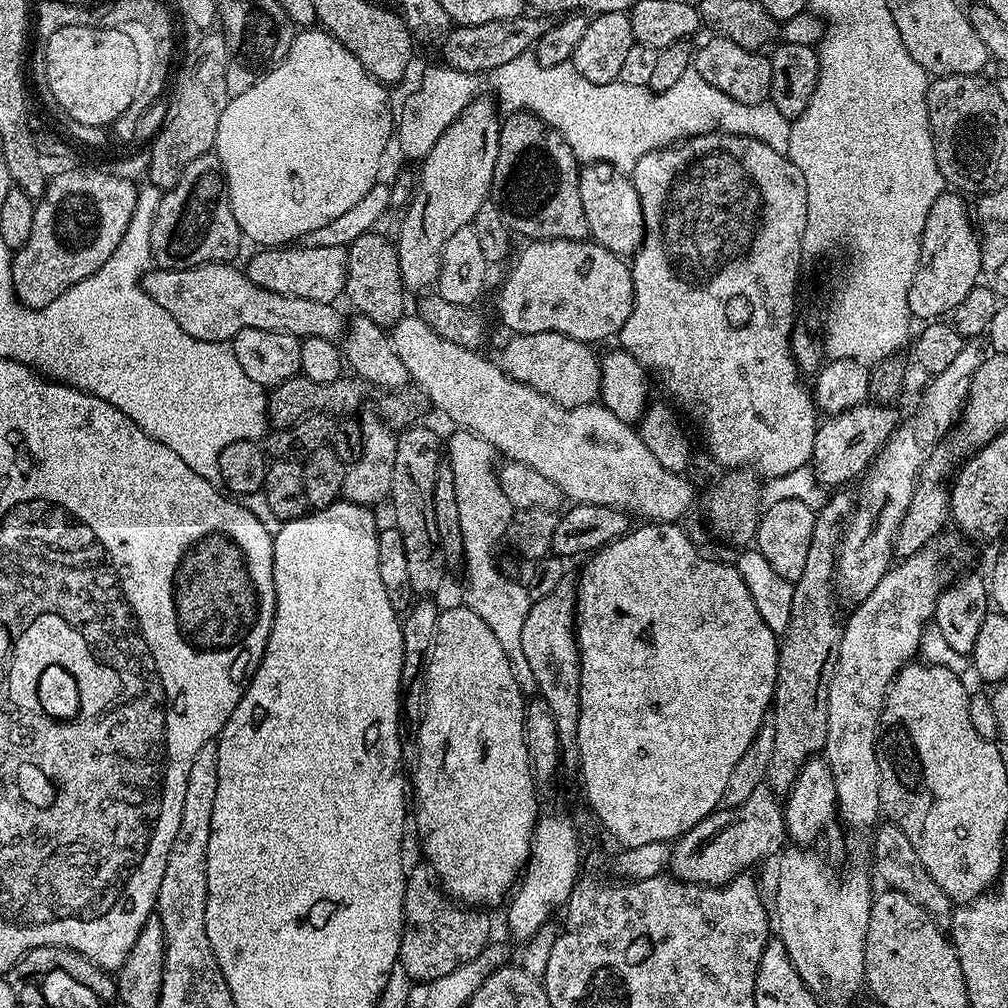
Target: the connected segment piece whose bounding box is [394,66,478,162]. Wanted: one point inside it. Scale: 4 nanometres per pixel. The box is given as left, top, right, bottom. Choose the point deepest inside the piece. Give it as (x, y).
(443, 93)

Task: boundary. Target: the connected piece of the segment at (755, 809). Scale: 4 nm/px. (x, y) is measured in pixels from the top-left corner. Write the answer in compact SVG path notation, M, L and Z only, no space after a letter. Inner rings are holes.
M765 782L754 786L754 794L750 794L750 798L746 798L746 802L737 808L724 806L711 812L702 818L702 822L698 822L698 826L675 841L671 845L670 872L685 884L719 886L747 873L751 864L767 856L775 857L785 844L784 810L777 793Z

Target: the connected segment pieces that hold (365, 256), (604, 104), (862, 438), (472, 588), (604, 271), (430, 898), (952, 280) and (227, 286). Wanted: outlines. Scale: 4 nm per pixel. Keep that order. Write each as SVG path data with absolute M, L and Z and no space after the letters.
M373 230L362 234L362 238L354 238L354 242L348 245L343 295L346 300L348 296L349 302L356 307L355 311L359 315L370 318L370 322L374 322L379 328L390 330L406 315L406 289L398 266L395 243L391 239L388 241L386 237L379 236L378 233L379 231Z
M527 50L520 57L511 59L506 65L492 72L490 79L492 88L496 91L495 99L505 113L533 112L538 119L544 120L548 127L562 134L562 138L581 165L606 162L613 164L620 172L628 174L646 154L687 140L689 136L700 136L704 132L733 132L739 136L766 142L770 150L778 150L778 154L783 156L788 155L792 121L785 118L778 106L770 102L734 102L734 98L722 94L722 90L714 90L714 86L710 86L710 82L706 82L706 78L702 78L702 74L698 74L695 67L688 68L686 74L682 74L682 78L678 78L678 82L674 82L674 86L670 86L665 92L655 93L647 86L630 86L621 80L612 84L586 82L586 78L578 74L571 62L558 66L542 66L537 62L535 55Z
M865 402L839 412L837 416L827 417L817 427L810 467L822 485L848 486L851 480L856 482L863 477L888 440L890 426L897 423L898 415L894 409L886 404Z
M463 430L453 431L453 436L446 440L446 463L450 470L454 470L454 491L458 493L458 526L462 526L462 542L464 543L464 558L462 569L464 568L464 600L463 607L474 610L486 626L498 638L498 643L502 645L502 650L506 650L506 658L510 658L510 670L514 670L514 682L518 682L521 692L525 697L532 698L537 695L534 673L530 671L530 665L526 654L522 654L522 626L526 623L526 614L531 610L534 601L528 597L528 589L523 583L511 580L508 576L500 573L500 568L496 565L496 547L502 544L505 539L508 523L512 521L514 511L510 498L502 494L500 477L498 475L498 452L492 444L483 440L480 436L475 436L472 432Z
M591 238L582 240L534 240L523 245L516 265L508 272L500 293L496 296L496 312L509 328L509 333L525 336L553 332L569 336L589 346L595 340L615 337L626 326L634 306L634 282L631 267L621 257L615 256L606 246Z
M421 866L407 873L404 882L404 933L400 939L399 967L416 982L437 980L450 970L478 958L493 939L492 924L484 910L461 907L446 895L439 883Z
M946 190L930 206L926 230L922 234L922 250L918 270L910 282L910 310L920 322L936 322L956 309L958 302L970 294L982 280L982 240L976 237L976 228L968 217L965 197L956 190Z
M232 262L219 264L199 264L196 268L156 268L149 270L142 281L144 292L170 314L178 322L178 326L186 334L193 336L195 340L206 342L218 342L223 344L230 342L238 334L238 330L253 328L254 330L274 330L274 334L290 334L297 338L313 336L314 338L326 338L339 341L346 331L346 316L336 309L335 303L314 302L310 298L298 298L297 296L283 296L274 294L254 282L250 282L247 271L236 269Z

